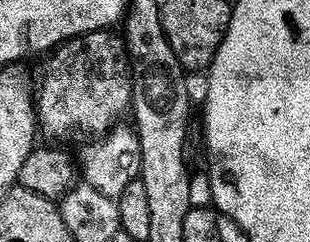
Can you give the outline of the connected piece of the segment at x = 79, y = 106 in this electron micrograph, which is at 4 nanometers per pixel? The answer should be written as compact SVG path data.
M111 29L101 31L90 31L84 35L78 35L75 39L68 39L66 43L60 43L46 56L47 64L43 67L43 76L37 79L37 90L34 92L33 98L35 101L35 118L37 120L37 131L40 136L43 135L44 140L59 141L55 139L67 139L70 135L83 135L86 131L99 131L98 133L106 133L120 122L119 119L123 114L125 116L131 111L131 89L132 89L132 64L131 55L127 51L127 45L124 42L124 36Z

